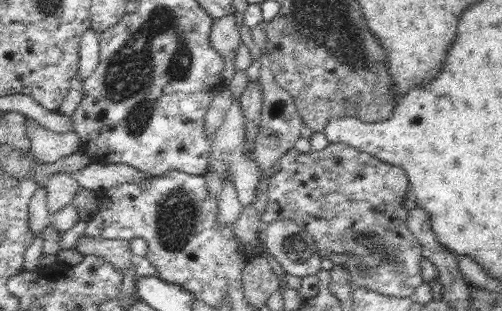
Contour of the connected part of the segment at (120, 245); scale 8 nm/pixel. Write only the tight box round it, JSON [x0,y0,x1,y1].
[74,234,133,275]

